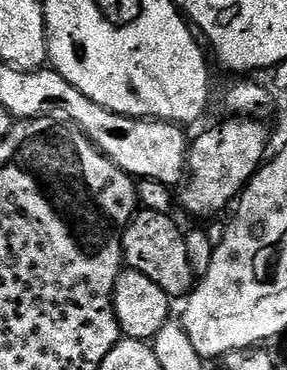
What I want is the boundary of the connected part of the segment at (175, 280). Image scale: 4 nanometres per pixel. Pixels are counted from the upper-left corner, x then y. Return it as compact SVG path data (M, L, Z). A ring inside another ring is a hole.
M138 210L126 227L121 244L125 254L124 266L128 270L143 273L143 277L151 277L151 281L155 281L155 285L159 285L159 289L163 289L163 293L167 293L170 300L181 301L192 292L195 276L191 261L187 261L186 232L177 228L173 218L172 214Z

